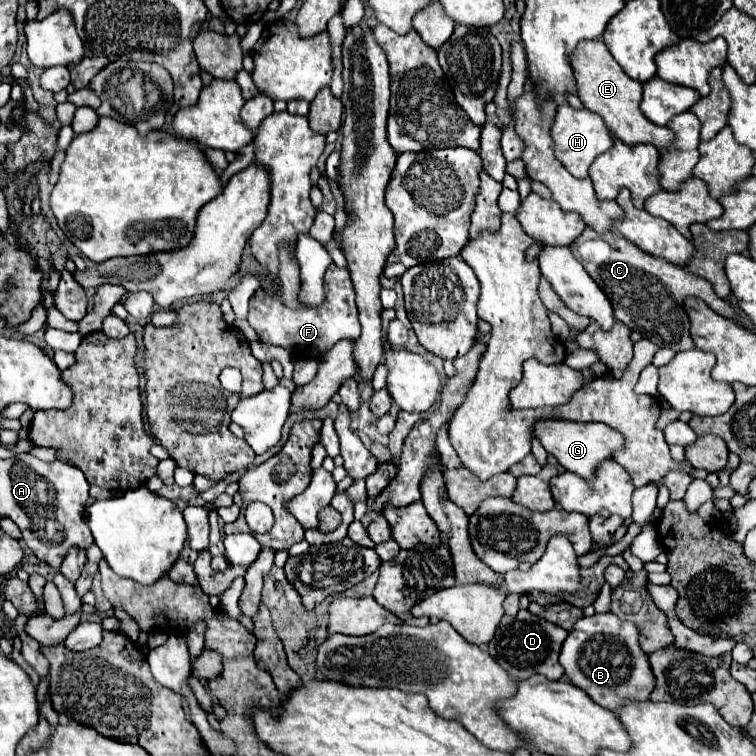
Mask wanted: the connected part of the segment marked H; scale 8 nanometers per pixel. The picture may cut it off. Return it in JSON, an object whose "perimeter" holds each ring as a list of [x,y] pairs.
{"perimeter":[[[561,104],[557,114],[555,114],[555,122],[551,128],[551,136],[555,138],[555,154],[561,160],[561,164],[575,176],[575,178],[587,178],[589,176],[589,166],[591,162],[607,152],[609,148],[613,148],[613,136],[609,134],[605,120],[591,112],[591,110],[575,110],[569,104]]]}

